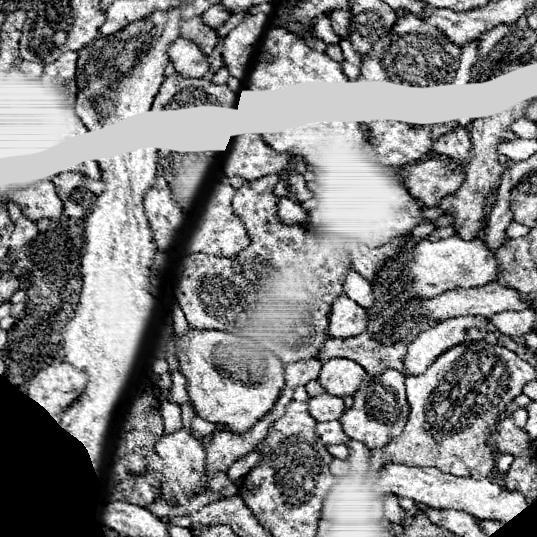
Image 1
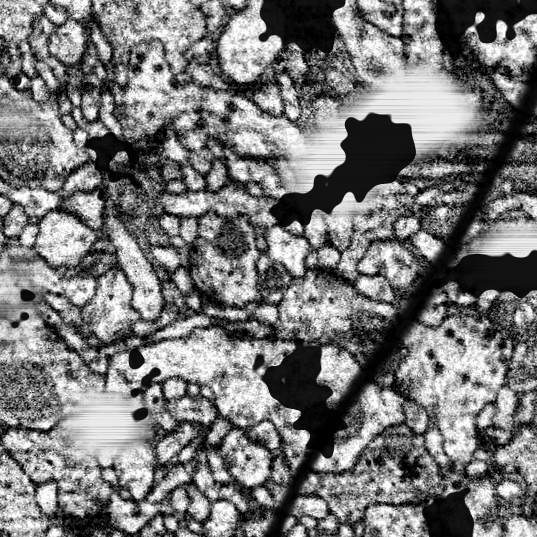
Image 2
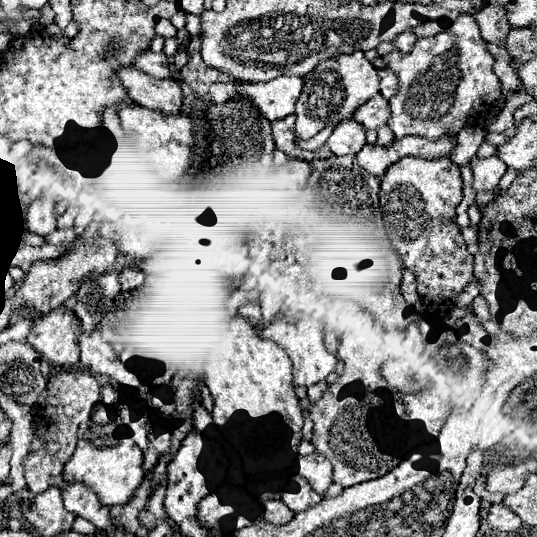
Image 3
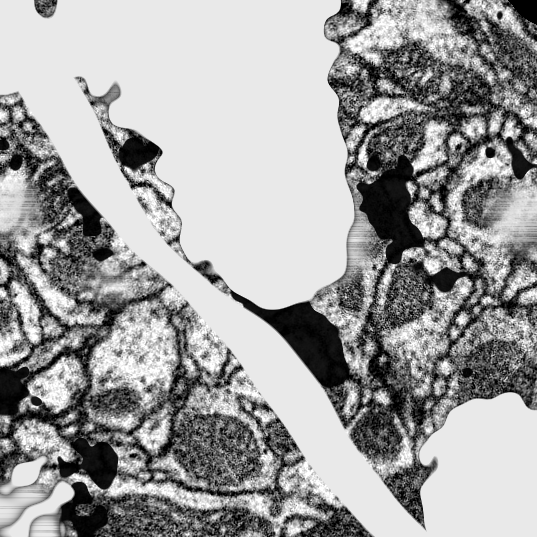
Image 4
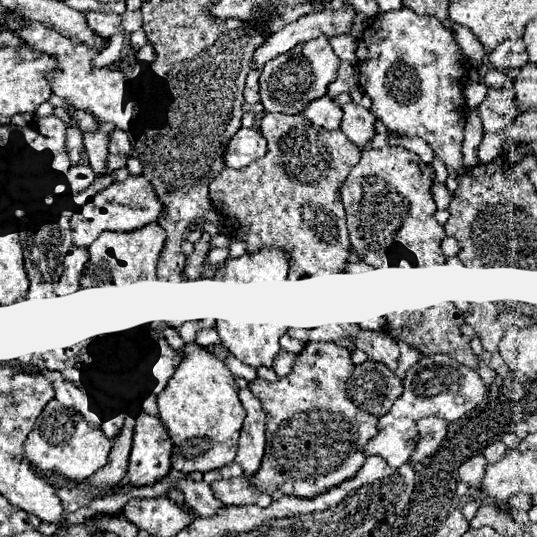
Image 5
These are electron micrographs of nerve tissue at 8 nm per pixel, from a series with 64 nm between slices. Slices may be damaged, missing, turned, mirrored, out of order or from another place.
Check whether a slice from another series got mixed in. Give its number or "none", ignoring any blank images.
2

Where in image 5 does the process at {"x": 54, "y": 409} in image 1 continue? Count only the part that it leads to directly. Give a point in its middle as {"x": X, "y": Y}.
{"x": 528, "y": 351}

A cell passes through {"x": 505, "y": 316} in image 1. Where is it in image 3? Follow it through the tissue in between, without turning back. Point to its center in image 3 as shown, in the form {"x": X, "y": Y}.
{"x": 155, "y": 64}

